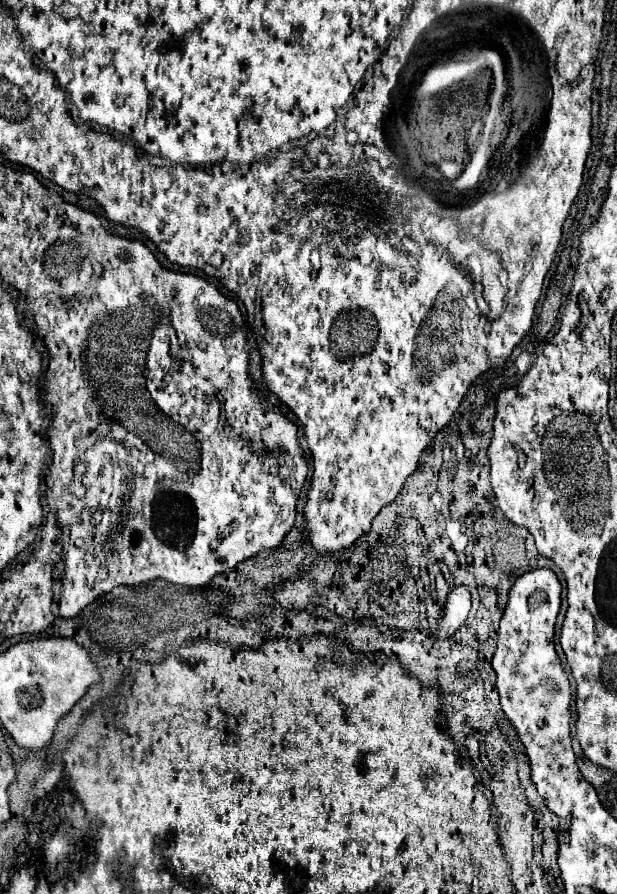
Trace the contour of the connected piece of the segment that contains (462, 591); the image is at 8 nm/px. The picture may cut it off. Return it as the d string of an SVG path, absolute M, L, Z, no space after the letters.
M456 586L448 594L446 608L438 620L438 640L446 640L454 636L454 632L462 626L470 612L470 592L466 586Z

